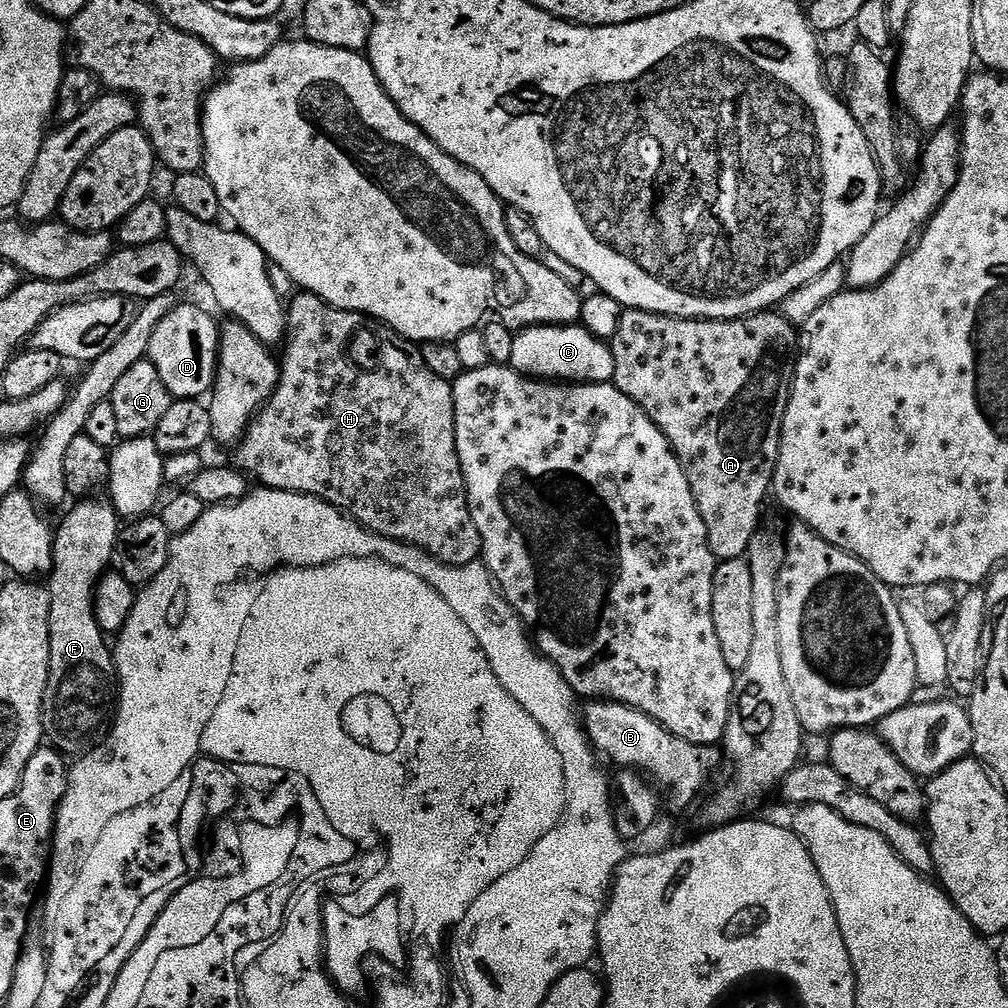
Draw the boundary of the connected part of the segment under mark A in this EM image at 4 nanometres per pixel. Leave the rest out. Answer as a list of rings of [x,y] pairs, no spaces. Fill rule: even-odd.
[[[630,308],[621,311],[618,330],[611,338],[610,347],[614,358],[614,374],[611,383],[615,384],[618,390],[622,390],[626,398],[635,402],[654,422],[654,426],[662,430],[662,434],[670,442],[672,452],[686,474],[686,482],[690,482],[690,490],[694,494],[694,502],[698,502],[702,522],[706,522],[708,545],[716,555],[717,561],[747,557],[748,547],[754,534],[761,531],[760,511],[764,508],[764,499],[767,496],[769,499],[772,476],[776,473],[776,463],[780,453],[780,431],[786,414],[788,396],[792,392],[793,356],[797,344],[797,329],[776,310],[756,312],[753,316],[742,317],[741,320],[684,320],[680,316],[663,316],[657,312],[643,312],[637,308]]]

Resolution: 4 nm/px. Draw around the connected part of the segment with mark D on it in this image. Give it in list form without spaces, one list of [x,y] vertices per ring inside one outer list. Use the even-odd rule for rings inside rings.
[[[177,303],[176,308],[154,330],[147,359],[162,377],[162,386],[178,400],[200,400],[211,393],[216,382],[216,361],[220,359],[221,325],[208,312],[192,304]]]

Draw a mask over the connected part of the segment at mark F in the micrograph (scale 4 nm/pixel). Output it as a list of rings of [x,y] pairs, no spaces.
[[[111,499],[84,500],[76,504],[68,512],[68,517],[54,528],[52,538],[52,570],[47,573],[46,587],[50,598],[50,670],[48,671],[48,690],[44,697],[44,735],[47,743],[55,748],[57,752],[68,758],[76,758],[85,752],[91,752],[107,737],[110,731],[110,721],[113,719],[118,703],[118,681],[116,679],[116,661],[113,649],[106,641],[106,634],[98,626],[96,621],[96,588],[100,585],[100,579],[109,571],[116,554],[116,542],[120,538],[122,527],[121,517],[116,515],[116,508],[112,505]]]

